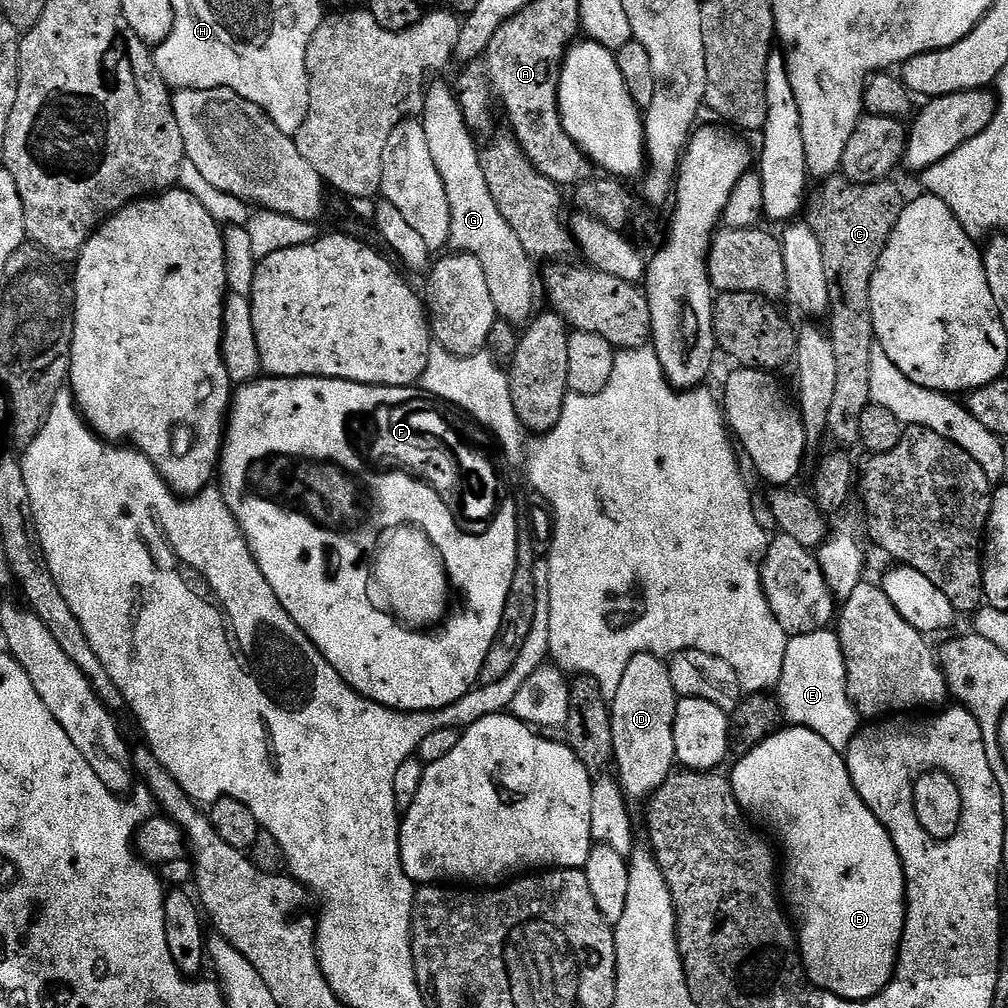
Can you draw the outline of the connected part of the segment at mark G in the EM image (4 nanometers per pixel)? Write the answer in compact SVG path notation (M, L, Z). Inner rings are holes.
M429 83L428 91L424 94L422 123L426 130L426 142L430 142L430 155L434 157L434 166L438 166L438 174L442 174L442 186L446 186L446 198L450 202L449 245L457 253L473 256L482 262L482 271L490 286L490 298L494 298L497 317L517 326L527 325L534 316L532 303L536 300L536 292L538 296L538 276L532 273L534 261L526 254L526 250L522 250L522 242L518 242L518 234L510 230L510 222L502 218L502 210L494 206L494 194L490 194L490 186L486 186L481 149L476 149L472 141L474 133L464 120L464 111L460 108L460 101L451 83Z

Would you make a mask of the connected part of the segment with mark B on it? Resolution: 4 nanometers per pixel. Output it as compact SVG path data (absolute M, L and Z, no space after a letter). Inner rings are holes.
M784 726L770 738L766 738L766 742L754 746L754 750L750 750L735 762L737 763L736 769L730 772L730 779L736 801L761 829L769 828L776 835L777 841L775 840L775 843L778 848L778 843L780 843L780 848L784 851L782 896L789 909L791 909L790 907L796 908L796 916L800 919L798 943L800 957L804 960L804 971L807 979L811 983L813 980L818 987L824 988L820 990L838 996L842 1000L869 1000L870 997L878 995L892 981L892 974L896 971L896 955L900 953L900 939L904 933L904 910L906 907L904 867L898 858L898 850L894 846L890 834L884 829L882 822L878 822L878 818L868 809L866 802L862 802L862 798L854 790L854 782L848 773L847 759L841 753L836 752L834 746L830 746L830 742L826 742L826 738L814 734L814 730Z

